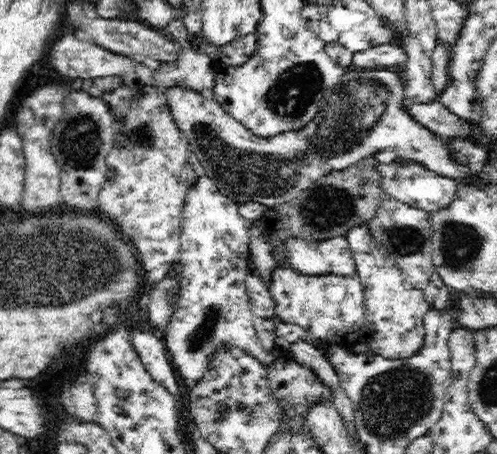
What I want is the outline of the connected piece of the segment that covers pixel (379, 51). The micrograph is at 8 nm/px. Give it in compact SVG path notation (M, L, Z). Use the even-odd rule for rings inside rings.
M383 44L365 50L364 52L354 52L352 65L350 68L373 66L398 66L403 68L408 62L408 55L402 47L390 44Z

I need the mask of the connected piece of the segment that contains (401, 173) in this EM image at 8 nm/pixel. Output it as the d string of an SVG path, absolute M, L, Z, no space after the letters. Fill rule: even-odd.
M396 158L394 161L383 164L378 162L376 168L379 170L381 187L384 193L390 195L394 200L427 210L430 213L442 207L447 207L455 199L460 185L464 183L466 185L474 185L474 181L462 181L442 176L414 160Z

